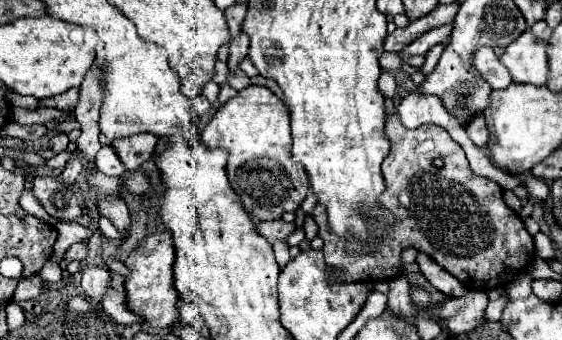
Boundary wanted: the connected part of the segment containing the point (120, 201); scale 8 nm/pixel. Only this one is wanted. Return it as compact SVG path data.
M105 197L97 203L97 207L101 209L101 215L105 215L115 225L117 231L129 233L131 213L129 213L129 207L123 197Z

